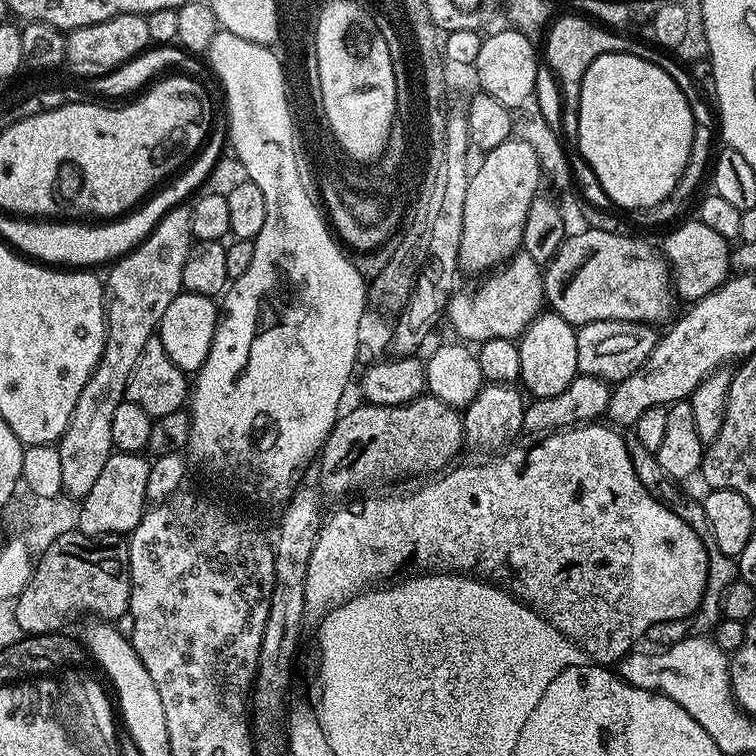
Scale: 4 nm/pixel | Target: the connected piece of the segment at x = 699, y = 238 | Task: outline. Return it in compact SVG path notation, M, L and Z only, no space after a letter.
M698 218L679 224L677 223L671 229L673 232L665 238L662 256L670 269L670 284L675 295L679 299L681 296L688 300L687 302L695 302L718 290L725 280L729 279L730 244L722 238L722 234L710 230L710 226L706 226Z

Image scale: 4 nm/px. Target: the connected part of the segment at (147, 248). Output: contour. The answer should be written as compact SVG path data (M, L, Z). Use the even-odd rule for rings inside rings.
M188 206L172 208L158 221L152 232L139 245L131 252L125 253L108 268L113 267L109 270L108 276L106 275L108 337L104 340L104 353L90 382L86 382L86 386L82 386L82 394L78 394L78 406L74 406L74 414L70 414L70 422L58 441L62 458L62 482L64 483L64 492L69 497L83 498L86 494L90 494L94 481L106 466L106 458L110 458L113 454L110 429L112 429L114 410L118 410L118 406L126 399L124 391L138 358L142 358L142 346L146 346L146 342L150 342L150 338L157 335L162 322L162 314L166 314L170 302L174 302L174 298L179 296L182 291L182 266L186 266L186 258L194 243L194 237L190 230L191 213L192 209Z

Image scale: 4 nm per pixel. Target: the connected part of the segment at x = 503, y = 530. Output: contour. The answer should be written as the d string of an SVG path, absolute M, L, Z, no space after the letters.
M593 422L550 432L541 435L537 440L540 441L530 445L529 448L509 447L493 455L496 457L486 461L485 464L452 466L452 476L444 476L444 480L416 487L414 494L408 495L408 500L375 499L368 500L364 504L354 502L354 507L346 510L341 506L334 507L333 512L329 516L327 513L326 519L320 525L316 545L310 554L310 566L306 566L308 601L343 601L346 594L355 593L357 589L364 586L359 586L359 584L364 584L367 580L376 580L379 576L388 576L391 572L398 571L403 564L410 563L411 560L416 564L443 566L445 569L459 570L464 574L473 572L477 577L491 578L496 582L504 582L504 579L509 576L512 581L516 582L517 590L515 591L519 599L528 602L531 601L530 598L534 598L533 607L540 615L546 617L558 631L569 636L575 644L579 644L589 661L605 666L612 666L623 660L637 647L638 642L643 639L644 633L652 624L667 620L680 620L683 616L693 614L700 604L704 589L708 587L708 555L704 549L704 543L685 520L678 518L678 514L674 514L669 505L657 500L650 488L640 481L640 476L636 473L637 461L626 450L623 435L607 423Z

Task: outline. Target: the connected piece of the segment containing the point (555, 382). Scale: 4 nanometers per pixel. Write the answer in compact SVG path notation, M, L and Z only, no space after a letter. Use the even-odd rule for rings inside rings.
M541 311L523 336L519 337L518 343L522 358L519 383L525 389L528 387L535 398L550 398L554 394L562 394L562 390L566 390L566 386L570 386L570 382L580 372L576 328L567 324L557 312Z

